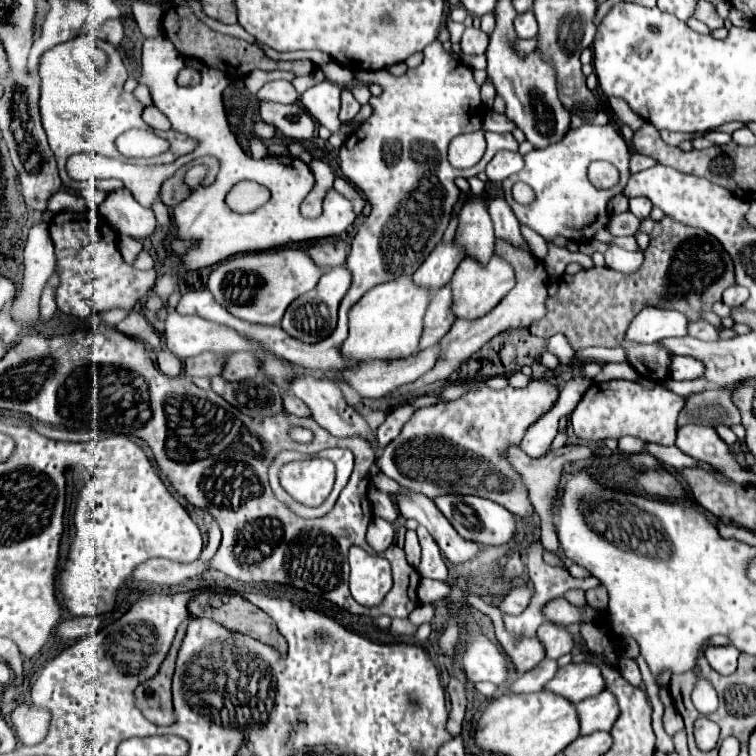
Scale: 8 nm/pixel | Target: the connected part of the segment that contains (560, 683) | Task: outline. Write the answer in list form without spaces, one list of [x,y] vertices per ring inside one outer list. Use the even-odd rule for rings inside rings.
[[[567,664],[559,668],[559,674],[547,682],[545,690],[551,694],[559,694],[567,698],[571,704],[577,704],[585,698],[593,698],[605,688],[605,680],[601,670],[591,664]]]

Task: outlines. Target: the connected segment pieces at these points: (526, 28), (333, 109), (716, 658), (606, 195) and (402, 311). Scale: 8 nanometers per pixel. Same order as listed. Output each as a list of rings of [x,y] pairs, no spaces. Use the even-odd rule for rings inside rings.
[[[533,12],[517,14],[515,32],[517,32],[519,38],[535,38],[537,36],[537,20],[535,20]]]
[[[323,80],[321,84],[305,90],[301,94],[301,104],[305,110],[323,126],[327,126],[331,132],[339,130],[339,92],[341,88],[329,80]]]
[[[707,646],[705,658],[719,674],[733,674],[737,668],[739,650],[735,646]]]
[[[585,124],[577,130],[569,130],[561,142],[551,144],[541,150],[531,150],[529,154],[525,154],[523,156],[523,160],[525,160],[523,170],[519,170],[519,174],[513,174],[511,178],[503,180],[503,184],[501,184],[503,196],[505,196],[507,204],[511,206],[513,214],[519,218],[519,222],[533,228],[543,238],[565,236],[565,238],[573,238],[577,242],[589,240],[591,236],[595,236],[597,228],[601,224],[605,224],[605,220],[601,222],[599,216],[609,216],[607,202],[615,194],[623,192],[623,188],[631,176],[629,174],[629,158],[631,158],[629,146],[623,140],[623,136],[615,130],[615,126],[611,126],[611,124],[607,124],[607,126]],[[593,160],[609,160],[619,170],[621,180],[615,188],[597,190],[589,182],[587,166]],[[515,182],[525,182],[535,190],[537,198],[531,206],[521,206],[513,200],[511,184],[515,184]]]
[[[399,276],[369,290],[349,310],[349,334],[343,340],[343,358],[347,360],[399,360],[417,352],[423,332],[423,316],[429,306],[431,292],[417,288],[411,276]]]

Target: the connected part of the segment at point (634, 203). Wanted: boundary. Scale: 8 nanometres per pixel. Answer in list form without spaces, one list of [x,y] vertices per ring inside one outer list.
[[[631,198],[631,200],[629,200],[629,210],[631,210],[637,218],[641,218],[641,220],[649,216],[651,208],[653,208],[653,204],[651,204],[649,198]]]

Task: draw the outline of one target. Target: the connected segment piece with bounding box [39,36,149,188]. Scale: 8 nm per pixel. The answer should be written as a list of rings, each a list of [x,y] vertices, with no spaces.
[[[81,36],[57,44],[41,56],[41,118],[49,138],[49,146],[57,158],[59,176],[67,188],[73,186],[73,180],[65,170],[65,162],[69,156],[79,152],[91,152],[129,162],[133,158],[121,156],[121,152],[115,148],[115,138],[129,128],[149,130],[149,126],[141,118],[143,104],[131,92],[123,90],[129,74],[121,60],[121,54],[113,46],[99,50],[103,50],[107,56],[107,74],[93,64],[89,48],[81,48]]]

